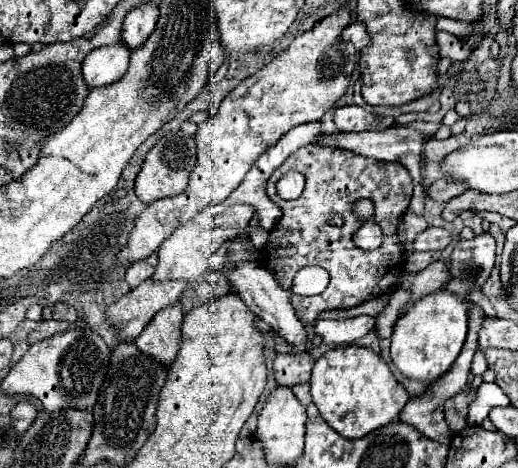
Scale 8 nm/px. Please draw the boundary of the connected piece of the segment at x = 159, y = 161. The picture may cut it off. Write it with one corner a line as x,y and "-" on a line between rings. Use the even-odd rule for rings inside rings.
182,130
172,132
164,136
148,154
142,164
142,170
136,178
136,196
144,202
150,204
158,198
168,198
176,196
188,186
188,176
196,164
196,142
192,136
186,136

